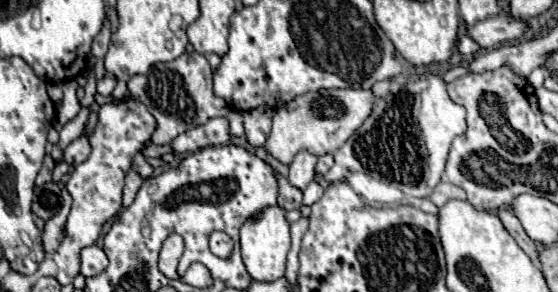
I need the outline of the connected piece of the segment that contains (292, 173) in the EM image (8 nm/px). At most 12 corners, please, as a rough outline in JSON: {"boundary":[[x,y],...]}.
{"boundary":[[296,155],[288,183],[304,191],[314,181],[314,155]]}

